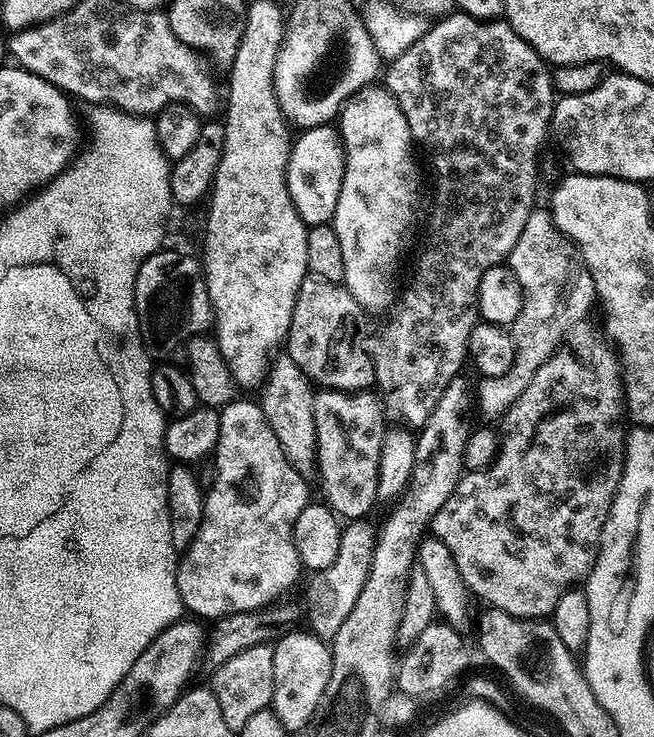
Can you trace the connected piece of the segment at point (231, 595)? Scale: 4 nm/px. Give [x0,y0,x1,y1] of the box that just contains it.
[176,399,310,622]

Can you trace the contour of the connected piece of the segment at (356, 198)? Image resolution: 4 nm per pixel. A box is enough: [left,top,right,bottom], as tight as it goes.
[330,90,420,313]

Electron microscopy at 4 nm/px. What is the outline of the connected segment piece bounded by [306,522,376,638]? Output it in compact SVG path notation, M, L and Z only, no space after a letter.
M352 522L340 533L338 558L326 566L326 570L315 573L308 586L308 608L306 604L307 627L321 638L331 638L338 634L342 622L354 610L362 586L366 586L372 566L372 552L376 549L376 532L368 522Z

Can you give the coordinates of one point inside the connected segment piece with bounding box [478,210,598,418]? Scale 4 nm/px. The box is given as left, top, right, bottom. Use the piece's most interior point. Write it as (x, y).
(558, 291)

